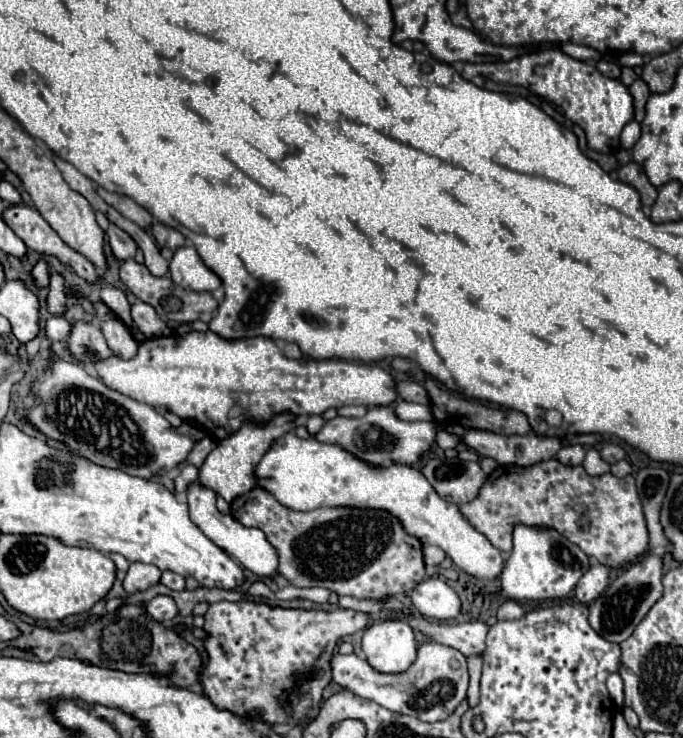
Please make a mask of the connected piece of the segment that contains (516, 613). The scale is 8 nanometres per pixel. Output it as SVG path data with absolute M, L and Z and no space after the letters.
M508 599L508 601L504 601L504 603L500 605L496 617L498 617L498 619L520 619L522 615L524 615L522 605L516 603L516 601L512 601L512 599Z

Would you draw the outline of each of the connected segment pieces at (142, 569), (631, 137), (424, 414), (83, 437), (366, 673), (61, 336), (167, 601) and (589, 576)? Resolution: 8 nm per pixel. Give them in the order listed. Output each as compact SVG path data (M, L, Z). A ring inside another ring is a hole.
M136 561L136 563L130 563L130 569L126 573L122 587L124 587L126 593L146 591L150 585L160 583L160 575L162 575L162 571L156 565Z
M630 121L630 123L626 125L626 129L622 129L620 143L622 143L624 149L632 149L634 143L638 141L638 137L640 137L640 125L638 125L636 121Z
M398 401L394 405L394 411L402 421L432 421L434 415L430 413L428 405L418 405L410 401Z
M52 363L50 377L42 381L38 395L42 403L26 411L26 419L34 427L52 439L64 441L70 451L100 467L120 469L142 479L168 473L184 463L194 443L206 435L204 427L192 421L182 421L182 425L172 429L166 417L154 407L106 387L78 363Z
M426 641L420 645L418 649L418 659L414 661L414 665L400 673L400 675L380 675L378 671L374 671L366 659L358 657L358 655L340 655L334 653L334 657L330 659L330 667L332 667L332 683L352 691L358 697L370 699L390 711L402 713L402 715L414 715L420 721L442 721L446 717L450 717L450 713L464 701L466 691L468 691L468 671L466 671L466 657L462 653L458 653L452 647L440 645L436 641ZM456 657L460 661L460 669L452 669L450 667L450 659ZM428 689L434 691L434 697L430 697L426 703L426 707L414 707L416 699L420 695L430 693Z
M50 317L46 321L46 327L44 327L44 333L50 341L64 341L70 333L70 323L64 319L64 317Z
M156 595L152 601L146 603L146 611L152 619L156 619L162 625L170 625L170 621L178 615L178 607L168 595Z
M594 565L590 567L578 581L574 593L576 599L584 605L592 603L604 589L608 587L608 567L606 565Z

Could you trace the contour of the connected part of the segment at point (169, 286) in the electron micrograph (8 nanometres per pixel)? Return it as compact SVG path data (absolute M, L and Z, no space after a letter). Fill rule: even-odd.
M126 259L120 267L120 279L122 283L144 303L152 305L156 313L162 317L162 321L178 321L178 323L192 323L196 319L200 321L210 321L214 309L218 307L218 301L214 299L212 293L194 293L194 291L184 291L182 287L174 285L170 277L154 277L146 265L136 263L134 259Z

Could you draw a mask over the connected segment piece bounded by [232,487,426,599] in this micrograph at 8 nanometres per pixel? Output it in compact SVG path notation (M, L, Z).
M254 487L250 493L244 493L240 497L236 497L232 501L232 515L236 521L240 521L244 527L262 527L262 531L266 533L268 541L278 549L278 555L280 555L280 569L278 573L288 579L292 585L296 587L324 587L324 589L330 589L338 595L352 595L356 599L380 599L380 597L386 597L386 595L398 595L398 593L408 593L410 589L414 589L422 579L424 579L424 559L422 559L422 547L420 547L420 541L412 535L408 535L400 521L396 517L392 517L390 513L386 511L372 511L372 509L346 509L346 507L326 507L326 509L314 509L314 511L292 511L284 505L280 505L276 501L276 497L272 493L268 493L266 489L262 487Z

